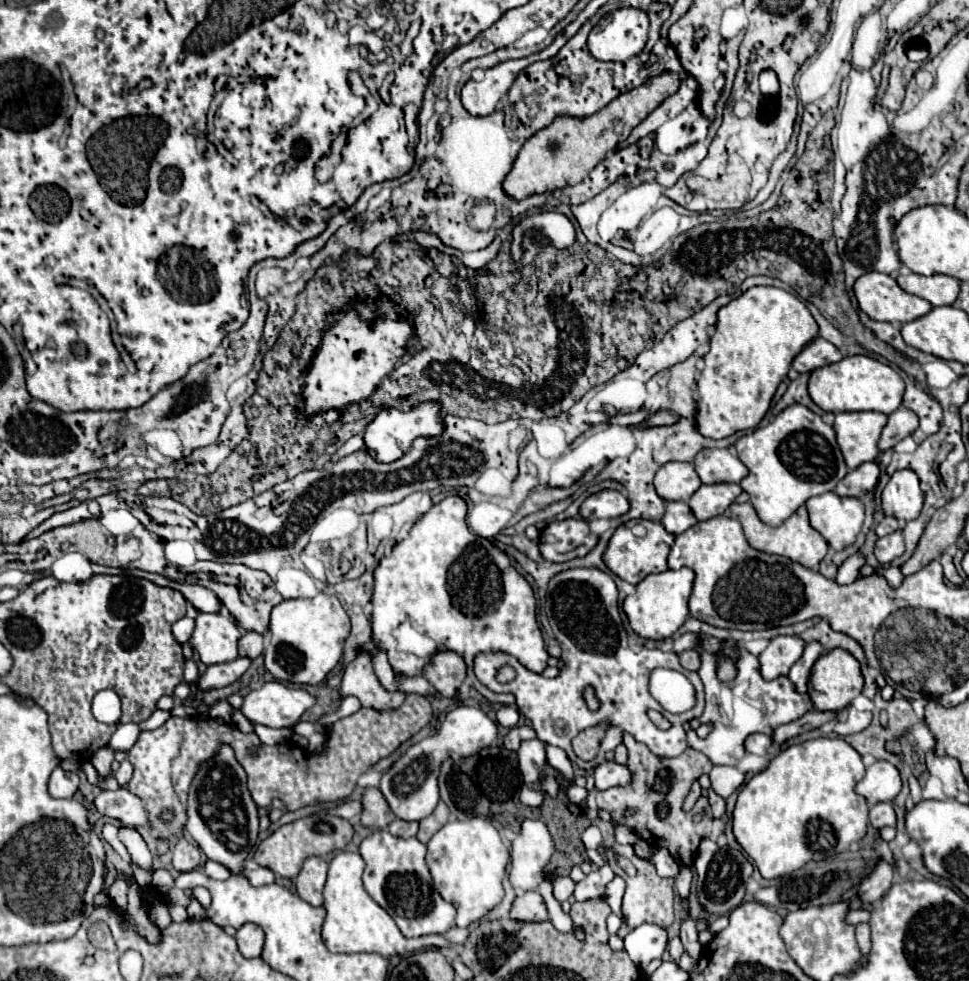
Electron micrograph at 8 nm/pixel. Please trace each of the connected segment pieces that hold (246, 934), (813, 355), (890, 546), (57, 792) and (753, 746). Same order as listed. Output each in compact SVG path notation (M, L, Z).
M247 923L243 925L237 935L237 945L239 945L239 951L243 957L259 957L261 955L261 949L263 949L263 939L265 939L265 933L259 925L255 923Z
M815 337L811 343L807 343L803 347L803 351L793 359L793 369L799 371L799 373L807 373L807 371L813 371L817 367L823 367L823 365L831 365L831 363L837 363L841 361L843 355L841 351L829 343L827 339L823 337Z
M895 531L895 533L889 533L887 537L881 537L877 539L875 543L875 557L881 565L887 565L891 563L893 559L897 559L899 555L903 555L905 551L905 543L903 543L903 535L901 531Z
M55 767L51 777L49 777L49 795L51 797L61 797L61 799L69 799L73 797L73 793L79 787L79 777L77 773L71 771L63 771L61 767Z
M753 733L753 735L747 737L747 741L745 741L745 751L747 751L747 753L753 753L753 755L765 755L769 745L771 745L771 737L769 737L769 735Z

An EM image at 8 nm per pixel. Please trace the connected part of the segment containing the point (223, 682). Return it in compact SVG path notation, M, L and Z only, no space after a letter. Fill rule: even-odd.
M237 657L235 661L229 661L227 665L211 665L199 679L201 689L209 687L227 687L233 681L237 681L251 665L251 657Z

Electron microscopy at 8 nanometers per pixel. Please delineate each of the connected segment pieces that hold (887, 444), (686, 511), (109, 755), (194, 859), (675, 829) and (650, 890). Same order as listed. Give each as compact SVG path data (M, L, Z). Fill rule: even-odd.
M901 405L887 419L887 425L883 427L883 433L881 433L881 439L879 439L879 449L887 451L887 449L895 447L897 441L911 435L917 427L919 427L919 417L915 417L915 413L911 413L911 409Z
M669 501L667 507L665 507L665 515L663 515L661 523L663 523L663 527L669 533L679 535L685 529L693 527L697 523L697 519L695 519L695 515L693 515L693 511L689 509L687 503L683 503L683 501Z
M103 747L96 751L91 757L91 763L93 767L97 769L99 777L101 779L107 779L107 777L113 777L113 769L111 769L111 763L114 761L114 750L111 747Z
M181 839L173 849L173 867L177 871L193 871L199 865L199 857L201 857L199 849L189 841Z
M625 733L623 743L629 749L629 769L633 773L633 781L627 787L613 787L607 791L599 791L597 793L597 805L601 809L607 809L613 817L613 821L617 825L627 825L631 827L637 835L641 835L641 839L645 839L649 845L653 847L665 847L671 857L675 857L675 861L679 861L681 865L691 867L693 865L693 857L697 853L699 841L707 835L707 837L719 837L721 831L725 829L725 817L715 819L709 807L709 801L705 797L697 799L695 807L691 811L683 811L683 801L689 795L691 783L697 775L709 773L711 771L711 761L695 751L695 749L687 749L685 753L681 753L679 757L655 757L647 745L635 741L631 735ZM625 807L635 807L637 813L633 817L623 817L623 809ZM705 809L705 817L695 823L693 815L697 811Z
M615 843L615 847L613 849L607 849L605 853L607 853L607 863L611 865L611 869L619 877L623 877L623 881L627 883L625 897L623 897L623 925L619 929L619 937L625 937L629 931L633 931L641 923L655 923L659 927L669 927L673 923L673 905L675 905L673 885L675 885L675 881L673 879L659 877L657 871L655 871L655 867L653 867L653 863L649 859L639 859L633 853L633 847L631 845L619 845L619 843ZM615 853L631 859L631 863L637 867L637 877L625 875L625 871L615 861Z

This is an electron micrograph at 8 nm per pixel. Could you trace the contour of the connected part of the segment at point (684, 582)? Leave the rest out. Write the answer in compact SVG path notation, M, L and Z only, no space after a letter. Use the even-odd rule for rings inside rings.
M687 567L679 571L663 571L657 575L647 575L639 585L635 595L623 601L623 611L627 613L631 629L645 639L667 639L671 637L689 617L689 595L693 589L695 573Z

